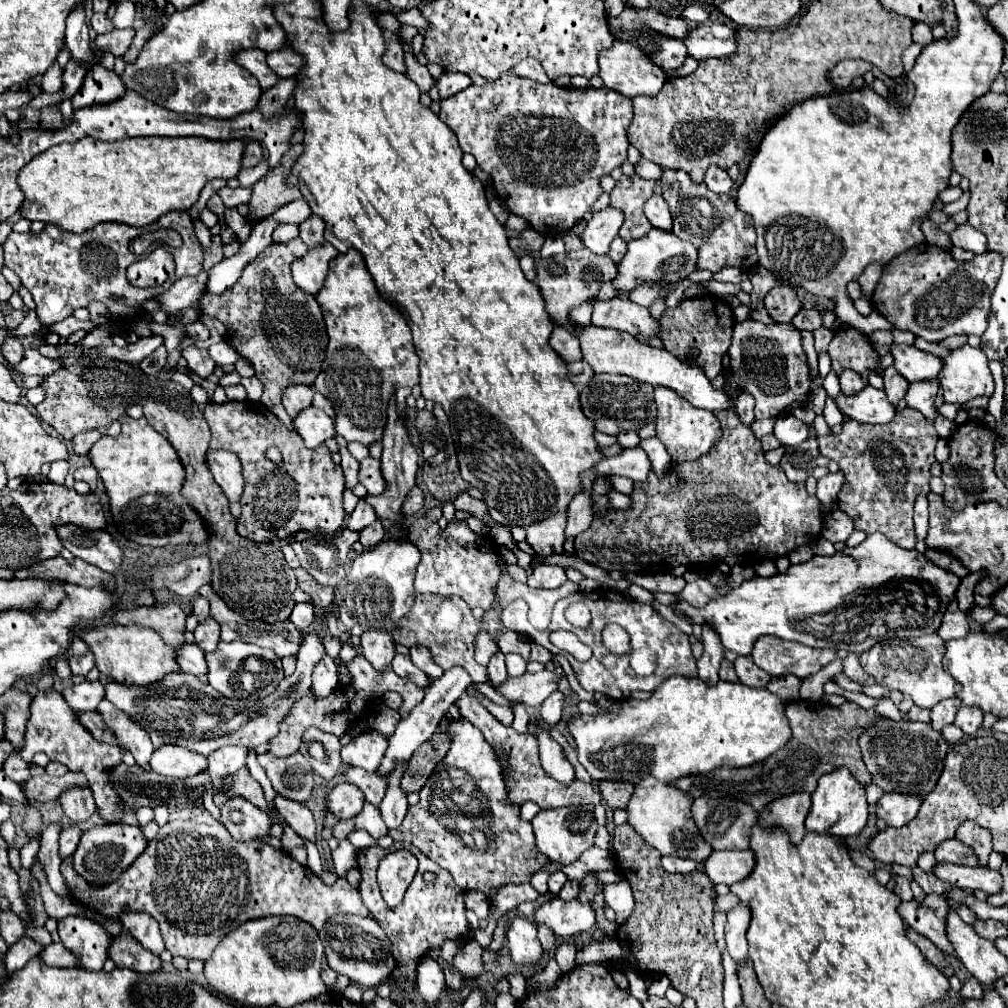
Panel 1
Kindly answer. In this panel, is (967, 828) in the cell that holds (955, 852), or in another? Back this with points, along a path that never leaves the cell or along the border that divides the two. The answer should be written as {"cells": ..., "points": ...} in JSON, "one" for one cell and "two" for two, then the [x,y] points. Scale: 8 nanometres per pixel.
{"cells":"two","points":[[955,838],[958,839],[959,842],[964,843],[964,845],[967,845],[972,851],[974,851],[975,858],[977,858],[979,866]]}

